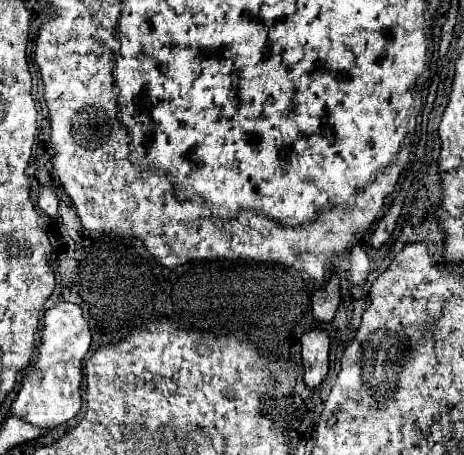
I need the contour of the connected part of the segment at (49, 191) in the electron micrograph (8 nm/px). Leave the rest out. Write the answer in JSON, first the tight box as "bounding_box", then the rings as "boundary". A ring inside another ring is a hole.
{"bounding_box":[37,184,59,216],"boundary":[[[51,184],[41,186],[39,196],[37,196],[37,206],[39,210],[43,210],[47,216],[55,216],[57,214],[57,206],[59,206],[59,198],[55,194],[55,188]]]}

